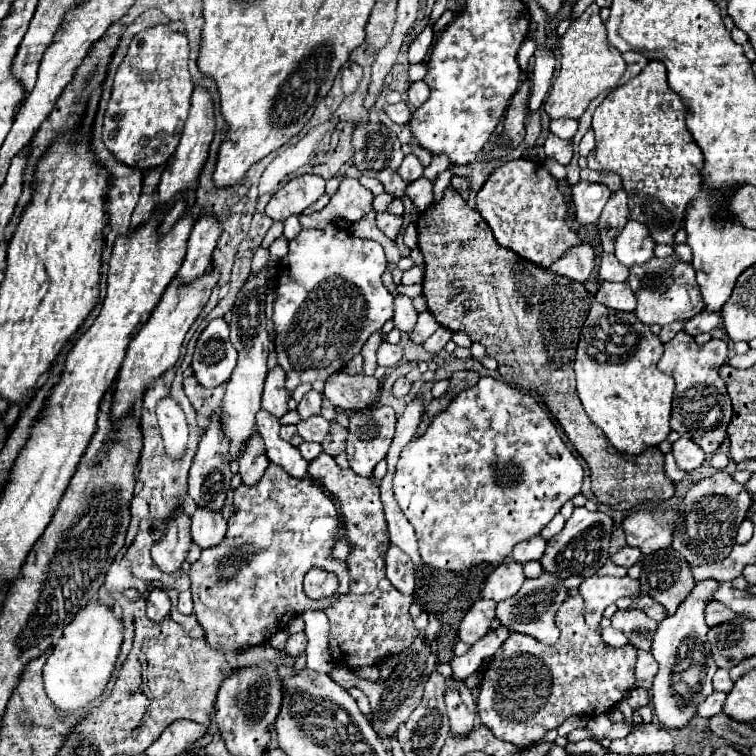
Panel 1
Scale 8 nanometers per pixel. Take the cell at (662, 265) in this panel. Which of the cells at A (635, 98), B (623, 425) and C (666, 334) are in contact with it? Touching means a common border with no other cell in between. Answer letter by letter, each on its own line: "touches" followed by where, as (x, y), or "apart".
A: touches (678, 259)
B: touches (640, 320)
C: touches (673, 321)

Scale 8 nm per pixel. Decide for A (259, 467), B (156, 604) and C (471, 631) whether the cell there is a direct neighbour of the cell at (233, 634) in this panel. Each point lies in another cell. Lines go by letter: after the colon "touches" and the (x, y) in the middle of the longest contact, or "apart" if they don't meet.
A: touches (259, 479)
B: apart
C: apart

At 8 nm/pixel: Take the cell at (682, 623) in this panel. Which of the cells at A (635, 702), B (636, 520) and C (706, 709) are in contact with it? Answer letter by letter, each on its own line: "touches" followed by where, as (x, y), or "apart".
A: touches (650, 697)
B: apart
C: touches (701, 702)

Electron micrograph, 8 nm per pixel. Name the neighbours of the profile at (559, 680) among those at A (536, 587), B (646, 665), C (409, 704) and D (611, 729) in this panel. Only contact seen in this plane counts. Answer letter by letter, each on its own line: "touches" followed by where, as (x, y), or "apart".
A: touches (556, 627)
B: touches (634, 665)
C: apart
D: touches (598, 714)

